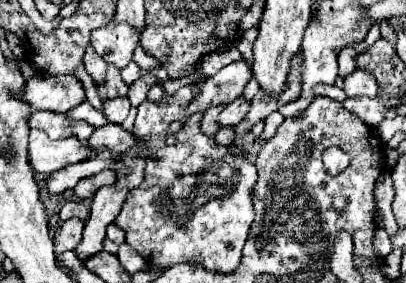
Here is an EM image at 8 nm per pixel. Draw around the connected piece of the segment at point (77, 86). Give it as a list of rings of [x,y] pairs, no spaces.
[[[32,76],[26,80],[24,90],[16,94],[16,98],[24,100],[36,110],[50,112],[68,112],[86,100],[80,80],[72,76]]]

